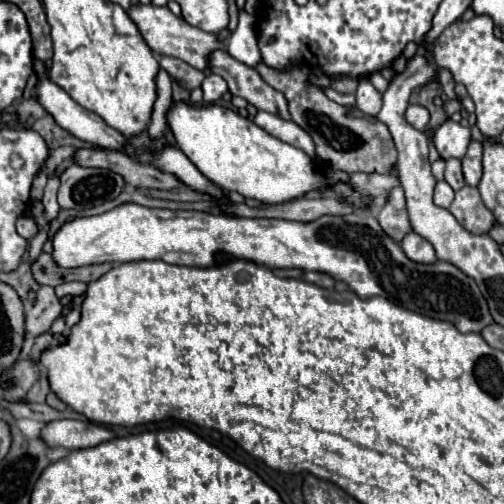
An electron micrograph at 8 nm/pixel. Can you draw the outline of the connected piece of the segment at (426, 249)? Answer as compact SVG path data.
M408 232L408 234L402 238L400 244L402 244L404 254L406 254L410 260L414 260L414 262L432 264L432 262L438 260L438 258L436 258L436 252L434 252L434 248L432 248L432 244L430 244L426 238L422 238L420 234L416 234L416 232Z

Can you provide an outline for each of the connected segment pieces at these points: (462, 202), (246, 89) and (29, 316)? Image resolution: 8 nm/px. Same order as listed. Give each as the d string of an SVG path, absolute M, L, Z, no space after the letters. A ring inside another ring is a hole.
M464 186L456 192L452 216L472 234L488 234L496 226L494 214L482 204L480 192L472 186Z
M214 50L208 56L208 68L226 80L228 90L234 96L246 98L258 110L290 120L288 100L284 98L284 94L268 86L254 68L234 60L226 50Z
M47 285L40 286L36 304L32 308L28 308L28 312L26 312L26 334L24 334L24 338L50 332L52 322L60 314L62 314L62 304L60 304L58 296L54 294L54 289L49 290Z

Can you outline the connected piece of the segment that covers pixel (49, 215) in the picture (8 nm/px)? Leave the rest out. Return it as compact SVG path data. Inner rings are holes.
M50 174L48 176L48 184L46 184L46 190L44 190L44 198L42 198L42 204L44 204L44 218L46 220L54 220L58 216L58 202L56 202L56 192L58 192L58 186L60 186L60 176L56 174Z

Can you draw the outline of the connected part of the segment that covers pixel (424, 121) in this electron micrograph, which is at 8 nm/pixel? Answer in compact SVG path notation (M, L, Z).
M410 104L406 114L404 114L406 122L412 124L416 130L426 130L428 122L430 122L430 112L424 108L424 106L416 106L416 104Z

